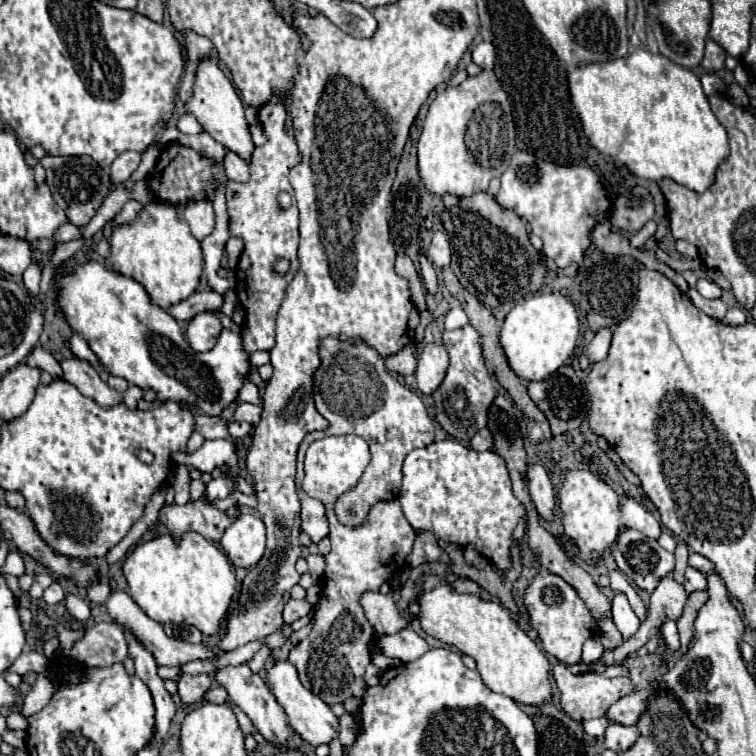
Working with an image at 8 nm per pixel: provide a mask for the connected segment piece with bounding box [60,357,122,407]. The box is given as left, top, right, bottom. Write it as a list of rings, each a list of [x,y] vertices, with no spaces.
[[[78,357],[64,359],[64,361],[60,361],[60,367],[62,367],[64,379],[68,383],[78,387],[78,391],[82,391],[82,395],[98,401],[102,407],[112,407],[122,401],[122,393],[112,389],[108,383],[104,383],[100,379],[100,375],[96,373],[96,369],[90,363],[86,363],[84,359],[78,359]]]

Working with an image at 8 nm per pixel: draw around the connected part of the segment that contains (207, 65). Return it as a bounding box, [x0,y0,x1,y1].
[186,59,256,163]

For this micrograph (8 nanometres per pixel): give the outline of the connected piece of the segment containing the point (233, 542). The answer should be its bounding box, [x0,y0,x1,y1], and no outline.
[220,515,266,567]

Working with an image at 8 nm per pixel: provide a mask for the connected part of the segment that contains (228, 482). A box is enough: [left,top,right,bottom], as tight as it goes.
[204,471,236,501]

